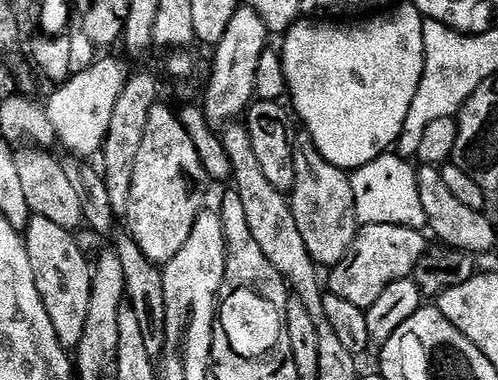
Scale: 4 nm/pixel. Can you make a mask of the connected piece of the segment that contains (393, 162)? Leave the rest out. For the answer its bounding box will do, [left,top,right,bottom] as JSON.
[351,152,427,231]

